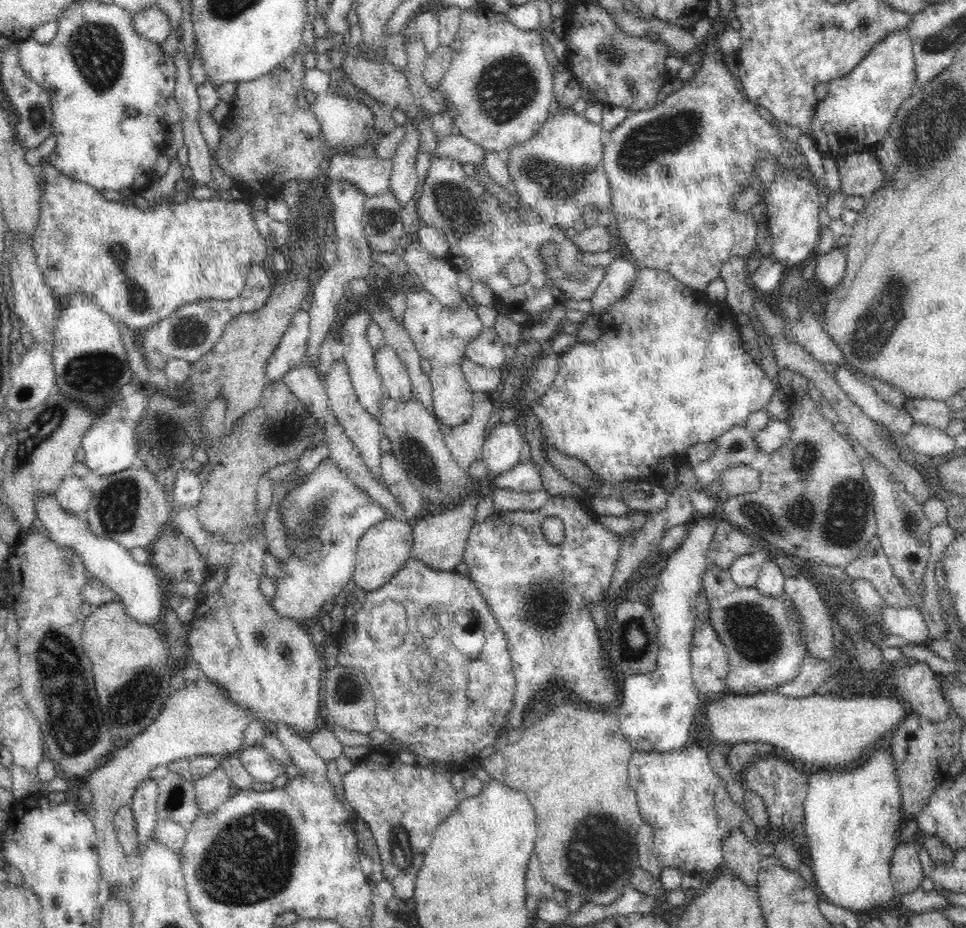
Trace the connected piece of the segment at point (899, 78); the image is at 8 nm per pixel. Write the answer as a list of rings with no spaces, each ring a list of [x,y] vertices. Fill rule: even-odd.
[[[900,30],[884,36],[846,76],[828,83],[828,94],[816,104],[806,135],[814,141],[816,149],[828,158],[874,151],[877,143],[887,135],[899,106],[923,89],[916,87],[916,79],[909,33]]]

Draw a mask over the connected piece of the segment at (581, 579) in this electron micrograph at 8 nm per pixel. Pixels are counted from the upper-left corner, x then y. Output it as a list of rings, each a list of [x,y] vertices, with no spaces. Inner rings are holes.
[[[549,496],[548,503],[538,511],[498,511],[484,522],[475,523],[470,530],[462,562],[468,566],[469,578],[480,589],[496,622],[508,637],[508,649],[516,673],[514,704],[503,725],[506,733],[508,728],[520,726],[524,714],[529,712],[530,702],[534,702],[538,694],[556,686],[568,688],[589,706],[602,710],[614,711],[619,704],[618,680],[612,678],[602,656],[604,650],[598,640],[598,625],[592,620],[587,606],[605,600],[619,559],[622,536],[608,531],[596,517],[591,507]],[[547,516],[560,518],[564,524],[564,540],[557,545],[548,543],[542,532],[542,521]]]

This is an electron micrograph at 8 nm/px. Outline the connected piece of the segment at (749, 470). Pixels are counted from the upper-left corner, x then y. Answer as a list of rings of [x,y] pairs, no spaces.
[[[739,465],[724,470],[719,480],[726,496],[736,497],[758,491],[760,476],[760,470],[754,470],[750,465]]]

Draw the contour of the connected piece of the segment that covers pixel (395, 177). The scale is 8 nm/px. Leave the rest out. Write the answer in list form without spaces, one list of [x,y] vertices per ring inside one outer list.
[[[406,118],[403,126],[406,133],[391,157],[392,174],[389,180],[389,190],[393,192],[401,208],[404,208],[406,202],[410,202],[416,194],[418,175],[415,171],[415,160],[419,151],[419,132],[415,124]]]

